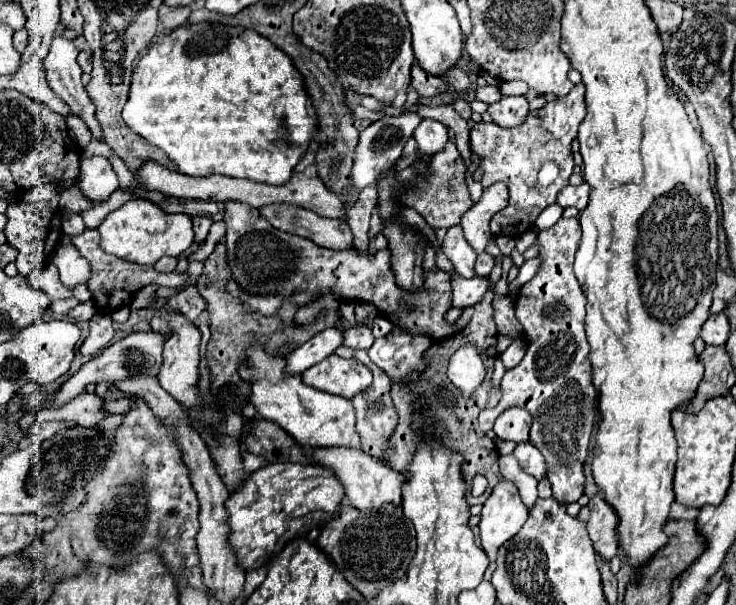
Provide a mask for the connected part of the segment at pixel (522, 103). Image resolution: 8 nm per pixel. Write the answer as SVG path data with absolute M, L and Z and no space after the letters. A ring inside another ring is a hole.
M504 97L502 101L496 101L488 107L488 113L492 115L494 123L500 127L516 127L526 121L530 107L524 97Z

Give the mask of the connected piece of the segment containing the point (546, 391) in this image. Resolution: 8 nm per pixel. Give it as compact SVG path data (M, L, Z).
M564 217L554 227L538 233L536 243L540 245L542 267L532 281L520 287L516 297L516 317L526 331L526 355L518 367L504 373L502 401L494 409L484 409L478 417L480 429L488 433L502 411L510 407L530 411L530 443L544 455L550 469L548 481L552 485L552 497L564 507L578 501L584 493L582 463L596 417L596 389L590 381L590 347L584 333L586 299L572 269L580 237L582 229L578 219Z

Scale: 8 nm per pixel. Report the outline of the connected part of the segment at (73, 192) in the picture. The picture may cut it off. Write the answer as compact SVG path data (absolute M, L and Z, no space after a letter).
M72 187L72 189L64 191L62 197L60 197L60 209L64 209L64 211L84 213L84 211L90 209L90 207L94 207L94 203L90 203L88 199L84 199L78 187Z

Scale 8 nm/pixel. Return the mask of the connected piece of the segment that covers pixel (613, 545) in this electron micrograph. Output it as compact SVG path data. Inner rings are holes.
M596 495L590 501L588 535L592 539L594 551L604 561L610 561L618 553L618 543L616 543L616 515L604 503L604 499L600 499L600 495Z

